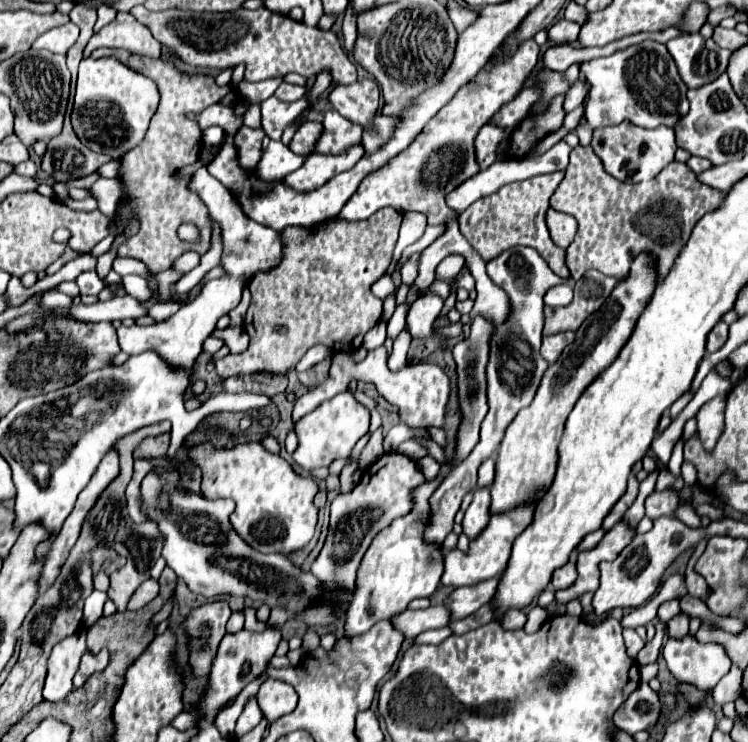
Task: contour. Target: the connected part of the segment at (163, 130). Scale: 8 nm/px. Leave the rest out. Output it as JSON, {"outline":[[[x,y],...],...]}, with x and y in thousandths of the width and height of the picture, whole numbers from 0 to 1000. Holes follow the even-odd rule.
{"outline":[[[174,74],[168,88],[195,104],[201,104],[211,120],[214,120],[214,142],[201,163],[201,174],[187,195],[182,195],[176,204],[166,209],[163,220],[163,239],[168,244],[168,268],[174,274],[174,287],[182,287],[187,295],[187,311],[171,322],[160,336],[158,344],[163,346],[182,346],[190,349],[201,365],[219,365],[225,363],[235,346],[241,346],[249,338],[265,338],[273,344],[281,333],[281,298],[278,298],[278,282],[273,279],[273,271],[249,255],[251,241],[233,241],[235,228],[243,228],[246,222],[262,220],[265,214],[265,187],[267,187],[267,171],[262,163],[254,163],[249,152],[267,152],[283,139],[291,139],[294,131],[313,123],[310,115],[291,117],[286,104],[281,101],[251,101],[243,98],[230,82],[225,80],[198,80]],[[243,301],[259,301],[267,311],[265,327],[246,327],[238,319],[238,306]]]}

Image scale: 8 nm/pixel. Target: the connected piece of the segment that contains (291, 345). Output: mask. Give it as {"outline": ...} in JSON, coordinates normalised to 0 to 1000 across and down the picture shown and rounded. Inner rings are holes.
{"outline":[[[511,279],[487,298],[460,298],[460,295],[439,295],[439,301],[428,301],[428,306],[417,306],[417,311],[406,311],[406,306],[385,306],[385,311],[374,311],[377,322],[377,352],[364,365],[342,368],[334,379],[337,408],[332,414],[326,430],[326,446],[334,451],[334,468],[318,478],[302,478],[291,487],[291,505],[297,511],[313,505],[332,503],[380,503],[390,500],[396,489],[406,481],[406,476],[417,465],[436,465],[441,473],[471,476],[481,470],[487,451],[508,433],[511,406],[495,392],[495,384],[516,368],[521,360],[524,338],[532,325],[537,290],[524,284],[524,279]],[[369,441],[385,441],[382,449],[369,449]]]}

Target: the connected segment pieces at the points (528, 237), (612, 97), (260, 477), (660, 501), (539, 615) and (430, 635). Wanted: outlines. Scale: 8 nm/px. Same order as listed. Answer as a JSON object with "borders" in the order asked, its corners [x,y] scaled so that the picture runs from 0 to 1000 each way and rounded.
{"borders":[[[[751,230],[719,236],[703,244],[674,249],[663,260],[639,268],[615,290],[618,317],[626,322],[631,336],[639,338],[639,344],[647,352],[660,349],[679,333],[706,330],[706,333],[714,333],[727,346],[741,368],[751,375],[761,373],[761,364],[755,353],[757,338],[738,327],[733,306],[730,306],[730,284],[735,282],[735,265],[743,257],[751,239],[754,239]]],[[[858,55],[824,69],[821,74],[781,82],[775,88],[775,98],[781,98],[789,112],[789,136],[782,146],[785,166],[769,174],[777,197],[789,195],[793,174],[799,171],[829,168],[837,160],[866,174],[880,168],[901,171],[904,160],[920,152],[920,117],[909,106],[901,80],[885,58]]],[[[281,594],[251,602],[254,619],[270,632],[270,667],[278,673],[289,670],[307,670],[316,678],[313,691],[307,694],[307,705],[313,716],[342,743],[348,745],[377,745],[388,748],[406,735],[420,721],[420,710],[425,702],[425,686],[417,681],[420,667],[425,664],[425,654],[420,646],[406,646],[393,637],[393,632],[374,616],[361,608],[356,608],[348,597],[332,594],[318,597],[313,594],[313,602],[286,602]]],[[[904,659],[874,662],[864,673],[864,697],[869,697],[874,702],[885,694],[901,694],[901,689],[909,681],[912,681],[912,662],[904,662]]],[[[714,815],[711,823],[706,826],[706,837],[703,837],[701,848],[703,848],[706,853],[714,853],[714,850],[730,837],[730,832],[733,832],[733,823],[730,823],[727,818],[722,818],[722,815]]],[[[602,845],[575,848],[575,850],[570,850],[570,853],[561,853],[561,856],[553,861],[553,867],[591,867],[594,858],[599,858],[599,856],[604,856]]]]}

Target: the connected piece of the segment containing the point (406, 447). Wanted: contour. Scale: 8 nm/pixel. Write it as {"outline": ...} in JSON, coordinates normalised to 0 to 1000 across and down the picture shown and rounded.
{"outline":[[[548,592],[548,594],[540,594],[535,602],[532,602],[532,611],[540,611],[540,613],[545,613],[548,619],[561,619],[561,616],[567,616],[567,613],[572,613],[572,608],[564,602],[564,600],[559,600],[553,592]]]}

